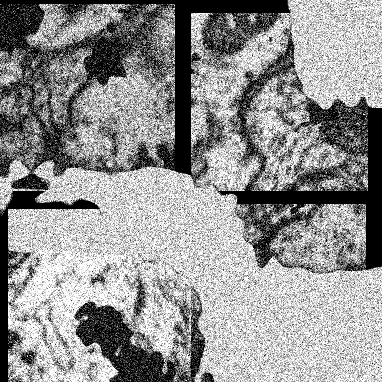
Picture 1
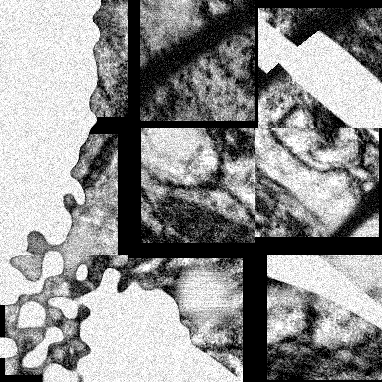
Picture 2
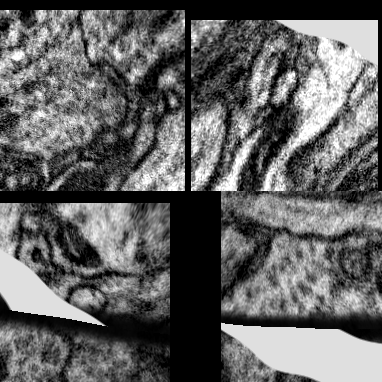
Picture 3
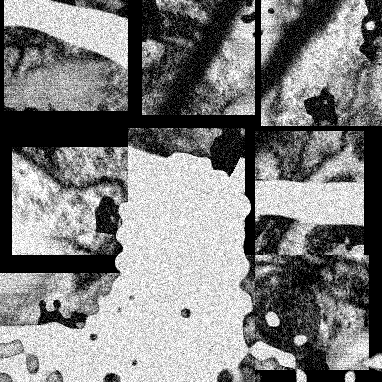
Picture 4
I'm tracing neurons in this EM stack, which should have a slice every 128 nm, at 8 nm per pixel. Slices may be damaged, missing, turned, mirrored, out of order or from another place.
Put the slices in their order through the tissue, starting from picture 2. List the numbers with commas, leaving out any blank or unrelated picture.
2, 4, 3, 1

